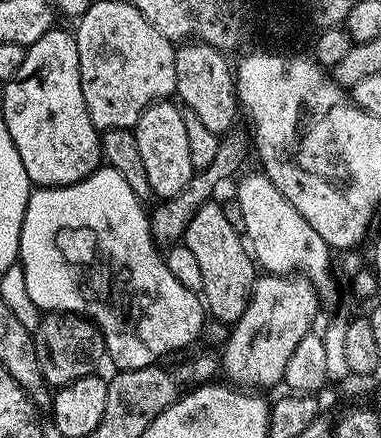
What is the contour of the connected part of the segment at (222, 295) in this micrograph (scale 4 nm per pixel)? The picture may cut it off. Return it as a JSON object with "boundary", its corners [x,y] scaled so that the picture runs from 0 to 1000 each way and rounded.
{"boundary":[[[546,459],[514,482],[480,539],[480,559],[501,571],[530,616],[528,678],[541,712],[593,742],[633,728],[661,683],[675,639],[675,610],[630,530],[596,505],[588,470]]]}

